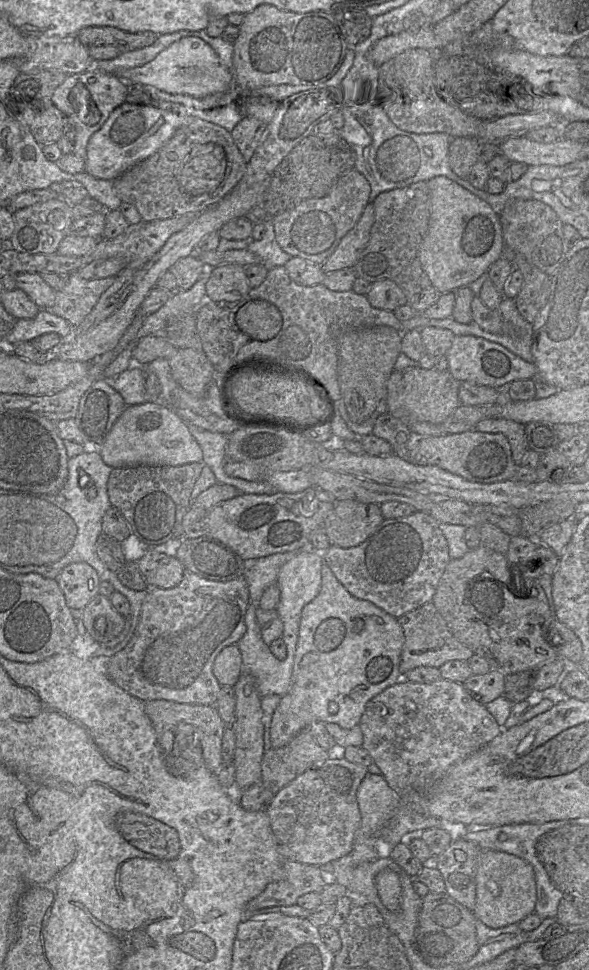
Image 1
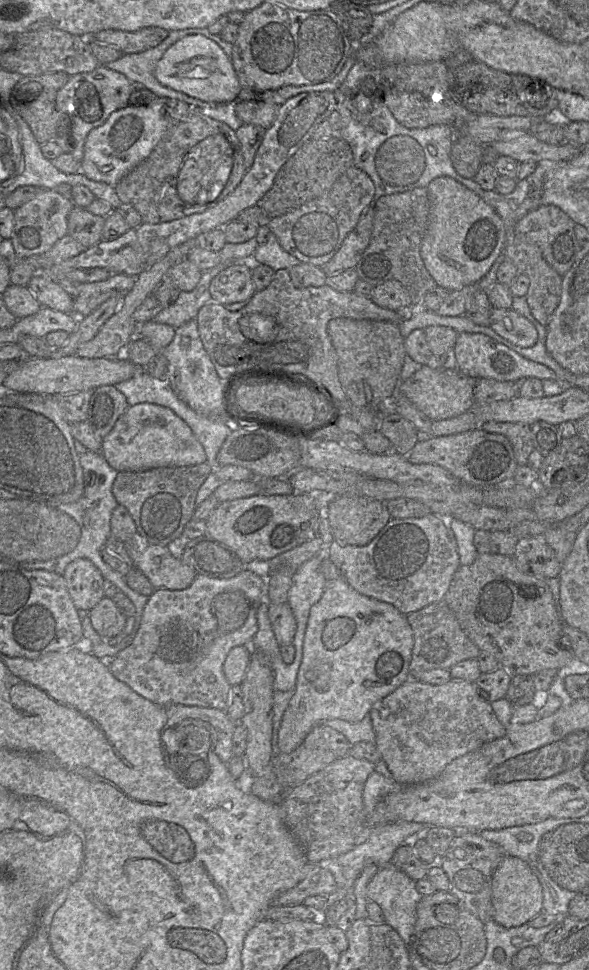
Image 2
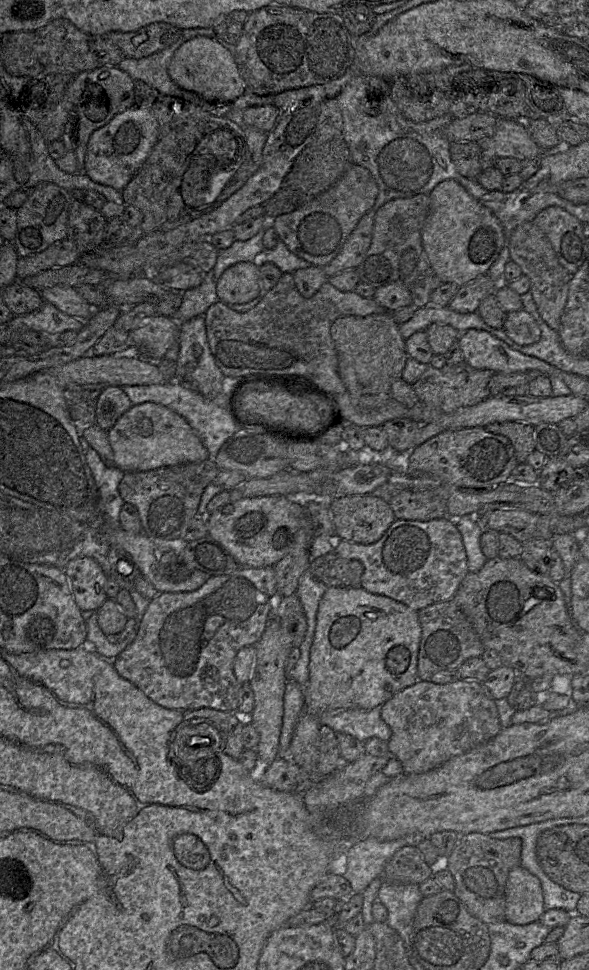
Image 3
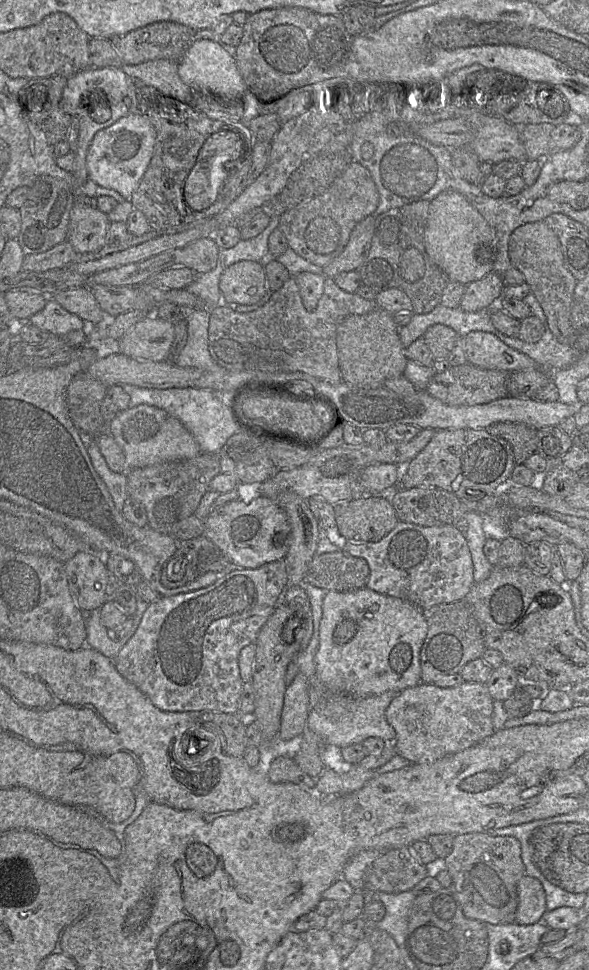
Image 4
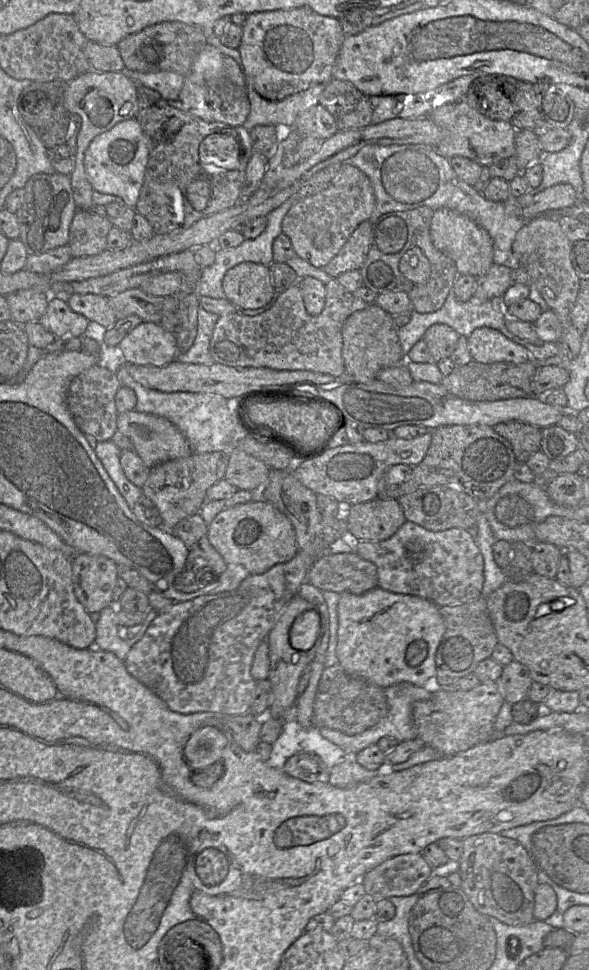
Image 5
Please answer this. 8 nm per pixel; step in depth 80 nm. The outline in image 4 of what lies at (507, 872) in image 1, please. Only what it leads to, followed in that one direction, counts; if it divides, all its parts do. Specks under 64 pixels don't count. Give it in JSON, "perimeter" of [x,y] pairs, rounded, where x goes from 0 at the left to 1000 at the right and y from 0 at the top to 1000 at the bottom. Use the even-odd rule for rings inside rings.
{"perimeter":[[[890,902],[878,912],[879,933],[874,952],[902,954],[922,949],[927,941],[927,922],[920,911],[908,905]]]}

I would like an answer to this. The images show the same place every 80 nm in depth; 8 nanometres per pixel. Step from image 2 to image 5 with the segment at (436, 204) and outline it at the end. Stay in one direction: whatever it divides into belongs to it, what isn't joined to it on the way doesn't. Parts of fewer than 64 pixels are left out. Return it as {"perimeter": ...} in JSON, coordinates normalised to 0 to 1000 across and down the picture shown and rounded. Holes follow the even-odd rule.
{"perimeter":[[[757,214],[735,219],[730,233],[735,253],[766,266],[779,284],[818,286],[837,270],[837,248],[829,239],[793,223]]]}

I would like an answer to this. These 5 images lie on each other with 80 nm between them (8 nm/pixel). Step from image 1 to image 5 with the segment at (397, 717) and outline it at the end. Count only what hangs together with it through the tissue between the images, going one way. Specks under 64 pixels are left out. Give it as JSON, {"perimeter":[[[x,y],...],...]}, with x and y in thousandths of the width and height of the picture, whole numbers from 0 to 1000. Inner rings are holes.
{"perimeter":[[[842,702],[815,704],[793,712],[742,709],[730,721],[699,727],[708,761],[757,779],[795,773],[834,762],[842,738],[856,723]]]}

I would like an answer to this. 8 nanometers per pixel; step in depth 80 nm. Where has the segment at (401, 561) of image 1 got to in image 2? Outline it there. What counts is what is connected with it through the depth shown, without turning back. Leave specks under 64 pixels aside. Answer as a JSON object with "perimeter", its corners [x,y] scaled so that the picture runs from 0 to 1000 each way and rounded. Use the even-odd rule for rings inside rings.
{"perimeter":[[[728,530],[716,534],[688,534],[688,535],[664,534],[660,538],[643,548],[643,551],[620,563],[579,562],[572,558],[565,557],[565,559],[555,564],[552,574],[557,574],[574,585],[582,597],[586,597],[587,600],[608,611],[638,618],[642,620],[664,623],[686,634],[694,634],[730,623],[752,619],[757,610],[762,607],[769,593],[772,592],[776,587],[783,584],[774,555],[762,543],[762,538],[759,534],[752,534],[739,530]]]}

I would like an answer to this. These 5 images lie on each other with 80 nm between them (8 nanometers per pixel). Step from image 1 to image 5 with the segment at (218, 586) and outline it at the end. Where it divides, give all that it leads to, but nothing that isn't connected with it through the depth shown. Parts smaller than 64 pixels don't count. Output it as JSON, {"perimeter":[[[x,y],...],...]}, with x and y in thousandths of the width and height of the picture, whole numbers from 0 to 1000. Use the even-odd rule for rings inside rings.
{"perimeter":[[[547,533],[537,554],[520,564],[506,566],[491,578],[467,581],[445,592],[423,592],[397,608],[294,621],[282,629],[267,631],[241,658],[222,667],[211,679],[217,694],[301,735],[416,737],[426,734],[435,701],[426,697],[424,691],[440,664],[465,646],[484,623],[504,612],[511,602],[520,599],[528,582],[542,574],[559,571],[560,562],[582,553],[593,553],[584,535]]]}

